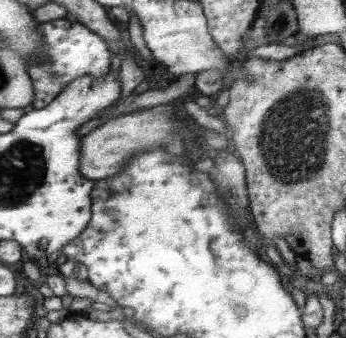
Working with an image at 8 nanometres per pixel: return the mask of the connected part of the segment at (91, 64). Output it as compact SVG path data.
M62 18L41 23L40 32L42 42L45 42L43 52L39 58L35 58L35 64L29 64L29 75L36 85L36 100L31 104L35 109L51 104L76 78L85 75L103 78L111 72L111 54L107 40L83 24L77 24L76 20L67 22Z

